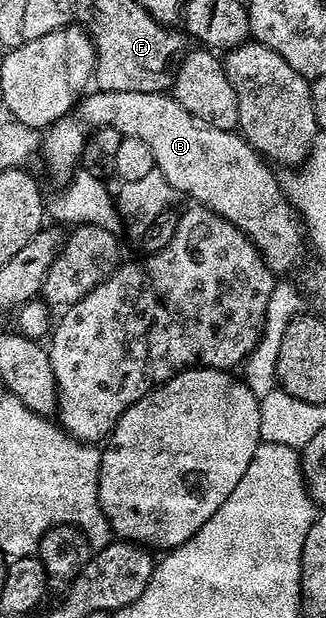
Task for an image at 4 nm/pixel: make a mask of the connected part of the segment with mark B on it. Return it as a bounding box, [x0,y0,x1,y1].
[41,89,307,273]

